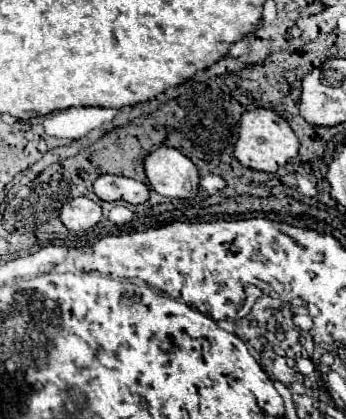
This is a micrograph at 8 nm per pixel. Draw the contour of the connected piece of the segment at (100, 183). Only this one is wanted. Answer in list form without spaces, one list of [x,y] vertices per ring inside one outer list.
[[[101,175],[93,183],[93,193],[103,201],[119,201],[125,199],[127,203],[145,203],[149,197],[149,189],[145,183],[121,177],[121,175]]]

